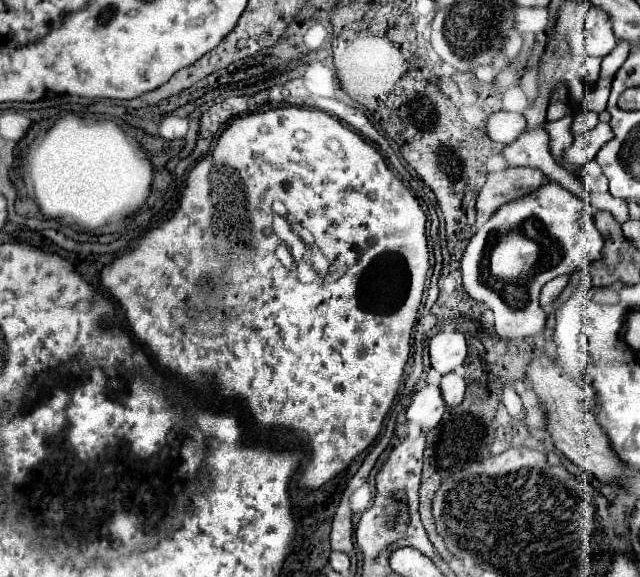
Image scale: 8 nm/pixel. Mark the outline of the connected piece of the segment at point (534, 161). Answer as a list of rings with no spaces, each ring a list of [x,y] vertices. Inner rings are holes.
[[[544,128],[520,134],[520,138],[516,138],[512,144],[504,146],[502,156],[506,158],[508,166],[538,168],[546,178],[558,182],[566,190],[574,194],[588,194],[580,176],[564,170],[560,164],[556,164],[556,160],[552,160],[552,154],[548,150],[548,134]]]

